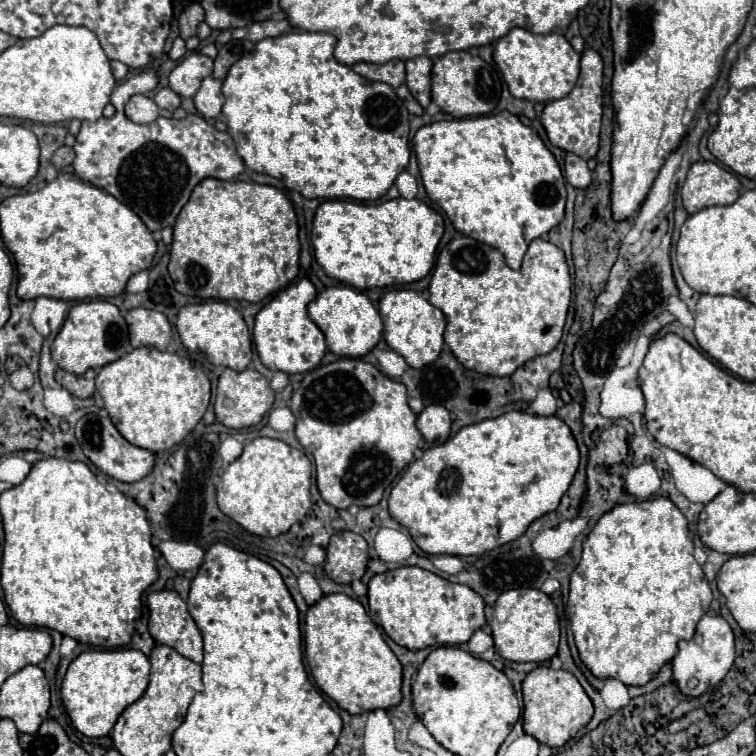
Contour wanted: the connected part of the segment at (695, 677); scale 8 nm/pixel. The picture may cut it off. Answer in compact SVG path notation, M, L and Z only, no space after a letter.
M704 615L690 641L680 641L680 651L672 659L676 687L688 697L700 697L710 687L718 685L734 663L734 633L720 615Z

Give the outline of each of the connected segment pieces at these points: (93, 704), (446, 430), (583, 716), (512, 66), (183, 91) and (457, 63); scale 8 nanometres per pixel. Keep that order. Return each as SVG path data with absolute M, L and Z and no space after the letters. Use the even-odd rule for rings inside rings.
M136 649L84 651L68 667L62 681L62 703L72 725L86 737L104 737L112 731L120 713L138 701L150 681L150 661Z
M426 405L418 415L416 427L430 443L444 443L450 435L450 413L440 405Z
M536 667L532 673L528 673L528 677L522 683L522 693L524 693L524 731L528 735L532 735L534 739L538 739L540 743L548 745L548 747L562 747L568 739L572 739L582 727L586 727L594 715L594 705L590 701L590 697L586 695L586 691L582 689L582 685L578 683L578 679L560 669L554 671L552 667Z
M514 27L496 43L494 61L502 71L510 93L528 101L554 101L566 97L576 85L580 71L580 53L572 49L564 35L536 35L522 27Z
M190 53L180 61L180 65L170 73L170 89L176 91L180 97L194 97L200 89L204 77L212 75L214 59L204 53Z
M448 51L434 59L432 65L432 101L448 115L462 119L474 115L488 115L494 111L500 99L500 73L484 59L470 55L468 51Z

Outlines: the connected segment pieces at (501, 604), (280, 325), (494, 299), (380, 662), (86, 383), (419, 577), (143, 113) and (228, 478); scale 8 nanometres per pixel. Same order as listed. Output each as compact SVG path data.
M512 589L498 597L492 615L492 637L496 651L508 661L550 661L558 651L560 625L552 599L540 589Z
M295 207L295 210L298 215L300 227L300 264L306 270L306 275L298 283L294 283L294 285L286 287L284 291L280 291L268 305L264 305L258 311L256 323L254 323L254 331L252 331L252 339L254 339L254 345L258 349L260 361L268 369L272 369L272 371L284 371L288 375L312 371L314 367L318 367L318 363L322 361L322 357L326 353L326 339L324 339L322 331L318 329L318 325L308 317L308 305L316 299L318 293L316 293L316 287L314 287L314 283L310 281L308 276L312 255L305 230L303 211L298 207Z
M462 235L452 239L440 251L428 291L428 301L446 315L448 325L444 331L444 341L456 359L472 371L488 373L494 377L508 377L528 359L546 355L560 343L570 307L572 279L564 251L550 241L534 239L528 247L528 253L524 255L522 269L514 271L506 265L506 259L498 249Z
M342 593L324 595L318 603L310 605L304 625L304 647L306 647L306 661L310 665L312 677L316 685L338 703L340 709L356 715L358 707L362 711L374 709L390 709L402 701L402 665L398 657L392 653L388 643L384 641L378 625L368 617L366 609L358 599L352 599Z
M64 369L56 371L56 381L78 399L88 399L94 395L94 379L96 379L94 369L88 369L84 375L74 375Z
M398 567L384 575L374 575L368 583L370 617L384 633L406 649L426 649L434 645L462 645L486 625L484 599L468 585L450 583L420 567Z
M134 95L126 103L124 113L134 123L152 123L158 119L158 107L148 95Z
M258 437L244 447L244 453L234 461L228 463L222 471L222 479L218 485L218 507L224 515L234 519L246 531L260 535L260 537L278 537L286 533L294 523L302 521L310 509L310 477L312 465L310 459L300 451L284 441Z

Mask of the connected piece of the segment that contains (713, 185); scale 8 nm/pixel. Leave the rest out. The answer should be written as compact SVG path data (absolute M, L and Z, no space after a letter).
M698 161L690 167L680 193L684 209L694 215L712 205L732 205L740 195L740 181L714 161Z

